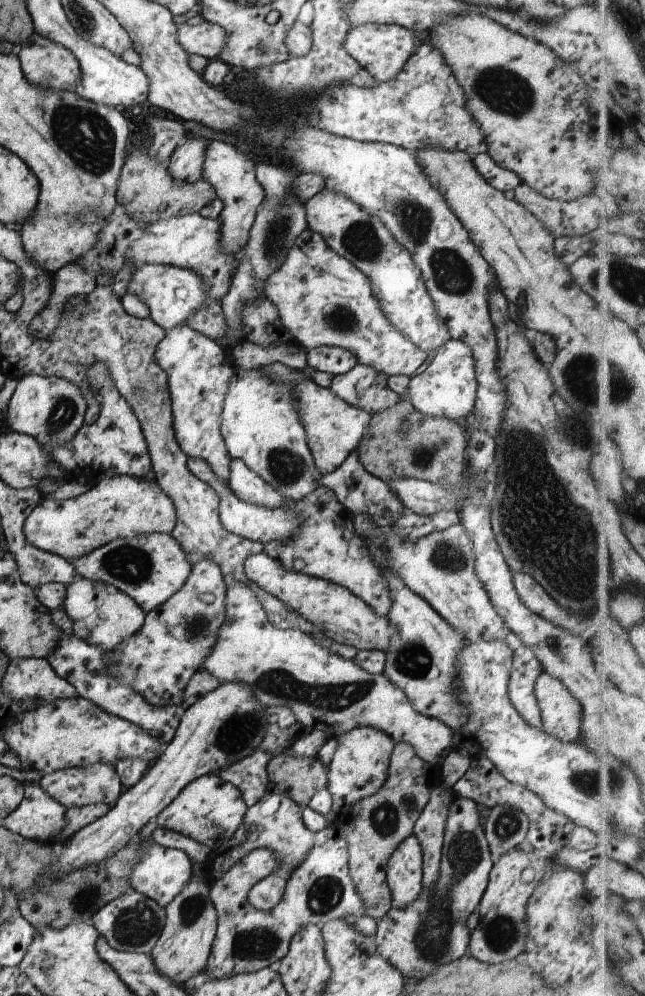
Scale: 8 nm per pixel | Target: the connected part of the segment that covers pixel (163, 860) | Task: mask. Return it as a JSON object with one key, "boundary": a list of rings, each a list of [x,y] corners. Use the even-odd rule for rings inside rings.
{"boundary":[[[153,819],[140,830],[138,835],[140,848],[144,846],[144,850],[148,850],[148,852],[134,866],[134,870],[130,874],[130,886],[133,891],[148,896],[154,902],[158,902],[162,908],[165,908],[176,898],[176,894],[182,891],[184,884],[187,884],[192,878],[192,862],[181,849],[164,848],[162,844],[158,844],[152,838],[152,832],[156,828],[158,828],[158,824]],[[146,842],[149,842],[150,846]]]}

